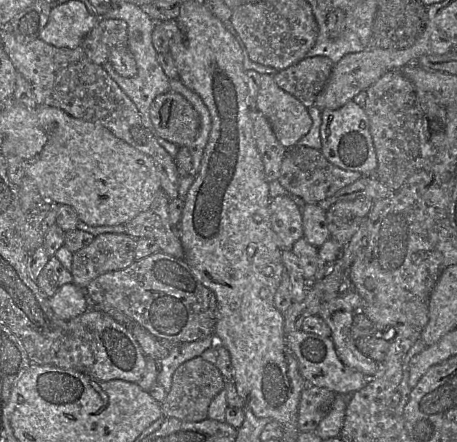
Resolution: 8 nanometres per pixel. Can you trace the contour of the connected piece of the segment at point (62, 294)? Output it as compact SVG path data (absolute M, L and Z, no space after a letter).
M72 283L62 285L51 297L48 304L54 314L68 321L88 310L85 290Z

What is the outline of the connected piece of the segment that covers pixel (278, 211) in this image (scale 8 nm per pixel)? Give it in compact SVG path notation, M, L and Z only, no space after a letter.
M276 196L270 202L270 222L277 235L278 244L282 250L292 249L294 243L304 237L302 207L287 196Z

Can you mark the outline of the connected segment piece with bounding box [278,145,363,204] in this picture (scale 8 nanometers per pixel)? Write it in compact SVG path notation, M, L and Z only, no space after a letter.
M296 145L287 149L282 161L280 184L292 194L302 198L306 204L318 203L321 200L334 195L341 188L354 183L363 175L359 172L344 170L329 162L321 149Z

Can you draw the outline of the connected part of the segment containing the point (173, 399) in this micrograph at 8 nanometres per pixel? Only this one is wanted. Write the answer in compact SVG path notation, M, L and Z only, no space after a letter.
M201 356L182 363L174 371L170 390L161 403L162 415L185 422L197 422L207 418L208 408L213 398L224 389L225 381L215 365Z

